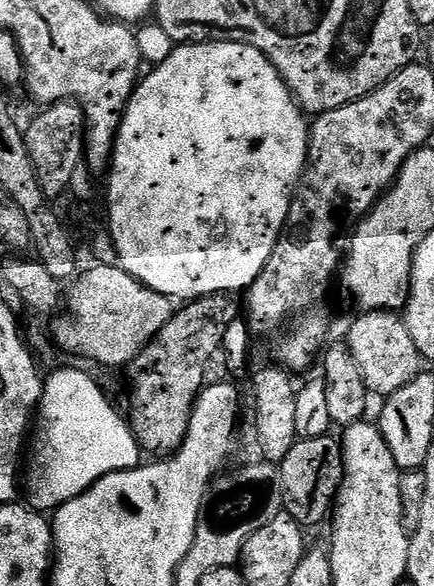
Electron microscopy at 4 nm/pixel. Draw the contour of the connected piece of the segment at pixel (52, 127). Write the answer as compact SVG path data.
M75 102L55 103L44 108L45 111L25 131L25 144L33 156L35 173L43 193L56 197L70 190L71 177L77 166L85 159L85 114Z

